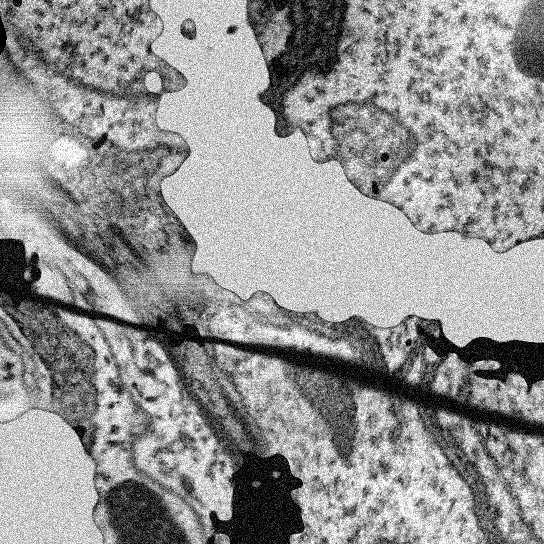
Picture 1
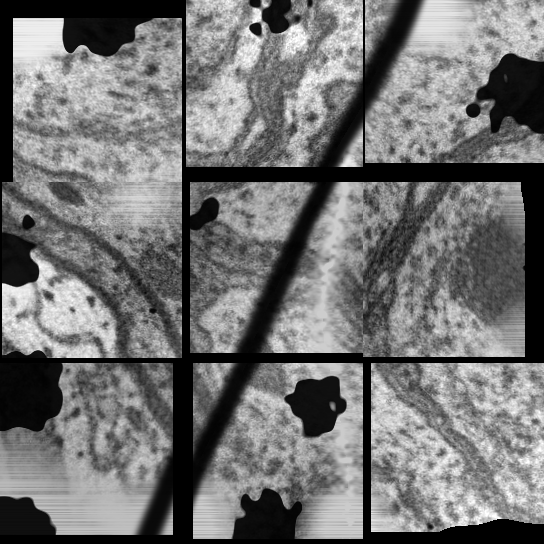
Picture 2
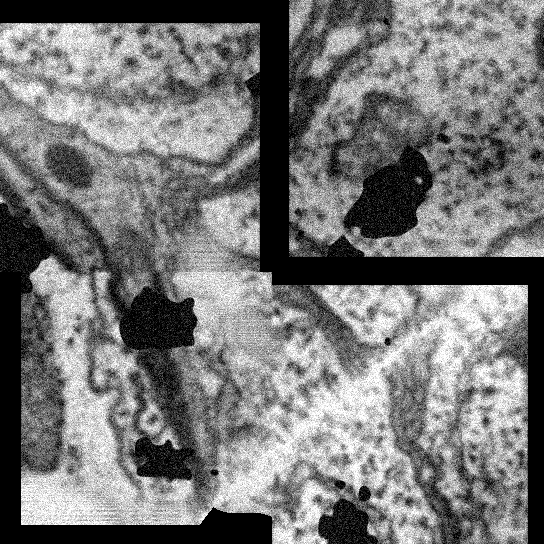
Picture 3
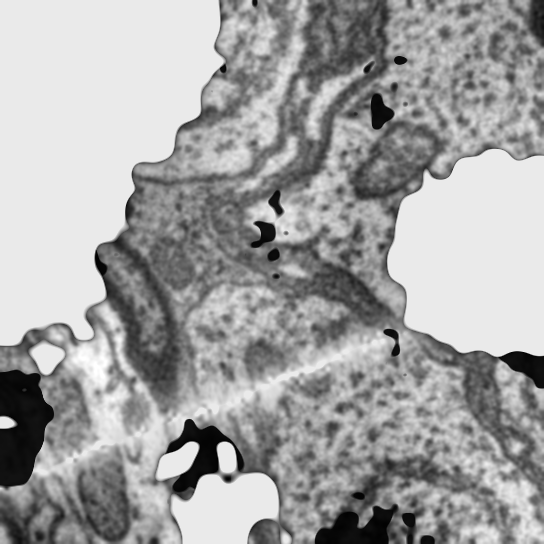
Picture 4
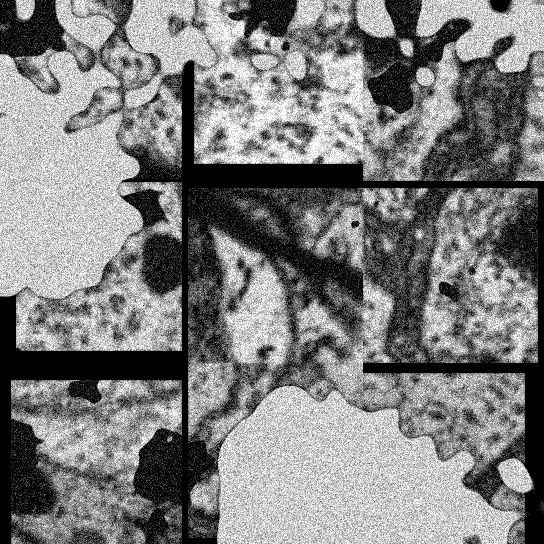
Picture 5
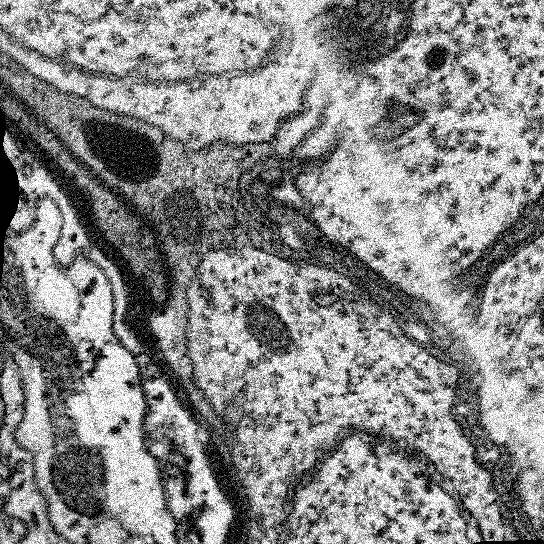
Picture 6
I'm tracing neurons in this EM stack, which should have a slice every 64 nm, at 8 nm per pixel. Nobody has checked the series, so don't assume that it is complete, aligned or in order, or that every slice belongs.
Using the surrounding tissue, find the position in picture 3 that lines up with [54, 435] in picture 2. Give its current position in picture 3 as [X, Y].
[52, 370]

